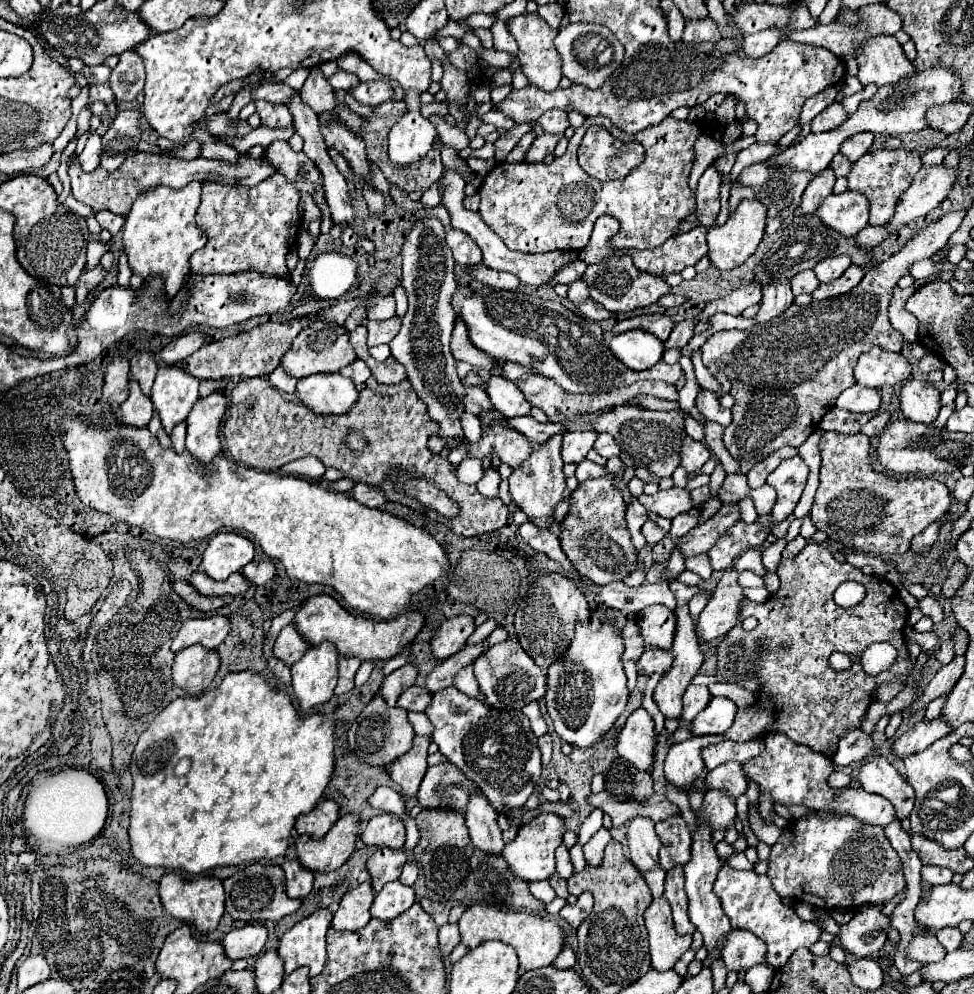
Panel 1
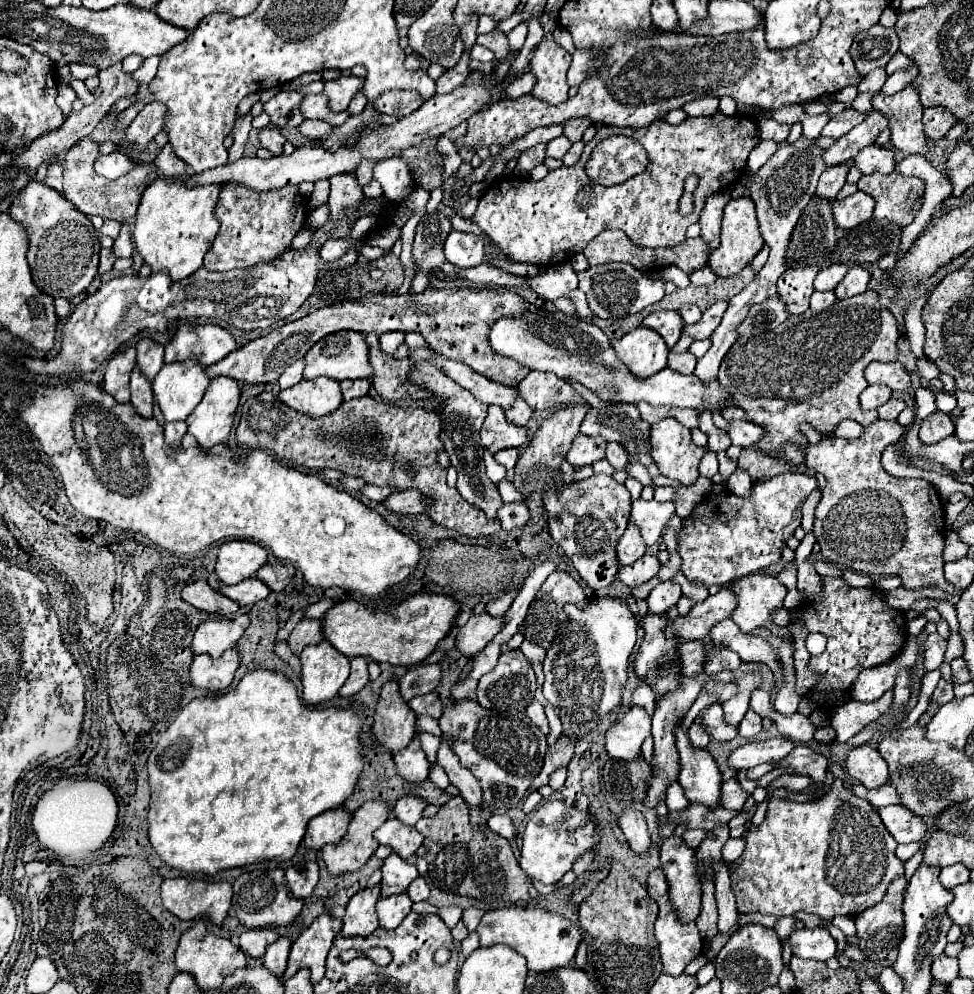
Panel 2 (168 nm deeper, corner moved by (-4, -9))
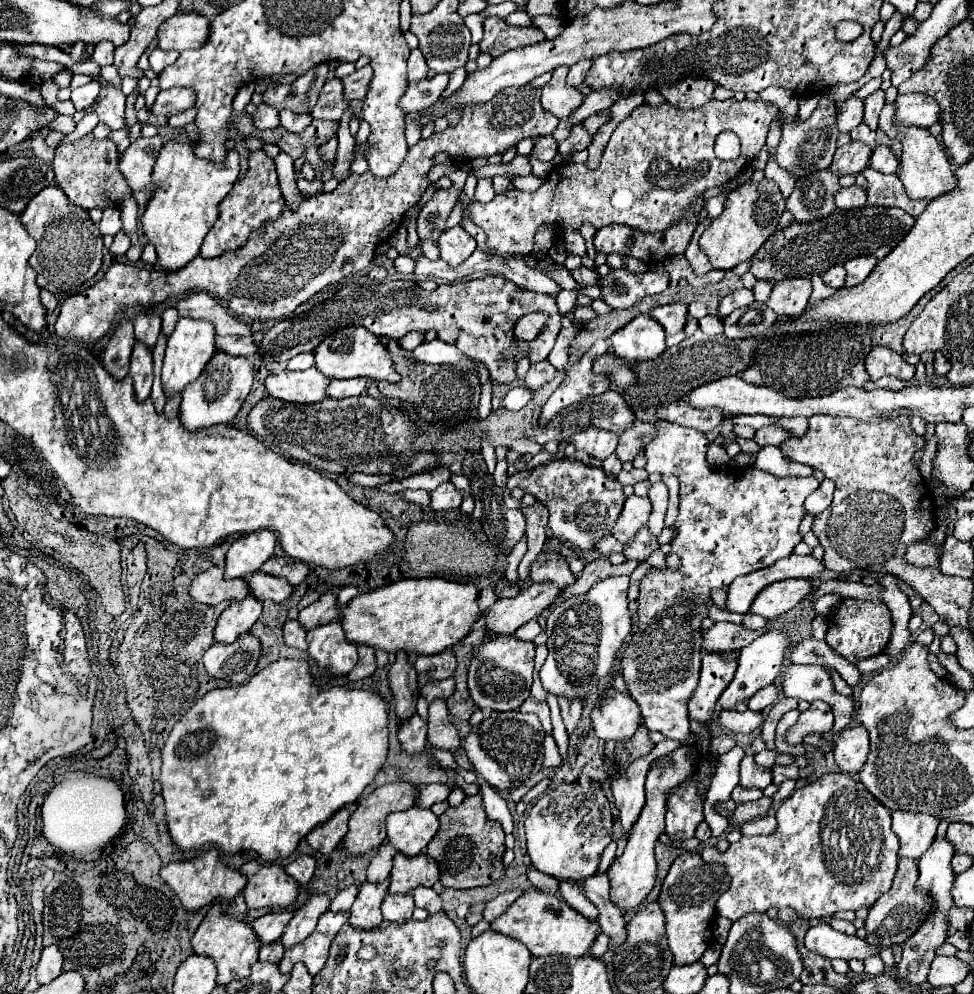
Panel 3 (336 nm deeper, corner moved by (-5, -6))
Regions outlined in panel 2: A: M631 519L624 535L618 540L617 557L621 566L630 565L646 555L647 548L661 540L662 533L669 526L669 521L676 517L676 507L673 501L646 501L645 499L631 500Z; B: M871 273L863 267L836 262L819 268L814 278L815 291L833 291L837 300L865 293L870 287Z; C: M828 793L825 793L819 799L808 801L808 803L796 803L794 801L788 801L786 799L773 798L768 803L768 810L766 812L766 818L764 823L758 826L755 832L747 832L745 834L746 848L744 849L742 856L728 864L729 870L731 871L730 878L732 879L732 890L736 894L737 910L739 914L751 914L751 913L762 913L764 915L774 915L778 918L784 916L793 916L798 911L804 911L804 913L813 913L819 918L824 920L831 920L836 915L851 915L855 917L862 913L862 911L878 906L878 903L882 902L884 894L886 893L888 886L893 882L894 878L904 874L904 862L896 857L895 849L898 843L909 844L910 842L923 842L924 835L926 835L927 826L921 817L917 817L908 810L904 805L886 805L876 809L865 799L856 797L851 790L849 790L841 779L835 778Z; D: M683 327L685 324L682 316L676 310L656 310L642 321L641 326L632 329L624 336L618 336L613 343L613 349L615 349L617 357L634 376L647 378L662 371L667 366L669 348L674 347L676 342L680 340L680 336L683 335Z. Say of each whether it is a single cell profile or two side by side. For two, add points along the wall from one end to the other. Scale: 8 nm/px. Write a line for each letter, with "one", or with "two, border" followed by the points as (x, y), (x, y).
A: two, border (629, 522), (633, 521), (637, 525), (647, 547)
B: two, border (850, 265), (833, 289), (833, 292)
C: two, border (877, 809), (876, 811), (882, 824), (897, 843)
D: two, border (641, 326), (643, 325), (656, 332), (668, 348)

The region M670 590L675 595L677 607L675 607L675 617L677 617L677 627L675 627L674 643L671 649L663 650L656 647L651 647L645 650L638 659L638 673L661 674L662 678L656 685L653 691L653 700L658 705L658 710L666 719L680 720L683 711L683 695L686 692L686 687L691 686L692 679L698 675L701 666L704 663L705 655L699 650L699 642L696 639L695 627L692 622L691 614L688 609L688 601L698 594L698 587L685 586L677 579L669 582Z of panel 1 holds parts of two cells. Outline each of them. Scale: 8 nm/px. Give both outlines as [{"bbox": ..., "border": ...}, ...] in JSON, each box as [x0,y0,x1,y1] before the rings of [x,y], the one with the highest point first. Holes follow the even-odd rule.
[{"bbox":[653,579,705,720],"border":[[[677,579],[669,582],[670,590],[675,595],[677,607],[675,607],[675,617],[677,617],[677,627],[675,627],[674,643],[671,650],[674,653],[674,664],[670,671],[664,675],[653,691],[653,700],[658,705],[658,710],[666,719],[680,720],[683,711],[683,695],[686,687],[691,686],[692,679],[698,675],[704,663],[705,655],[699,650],[699,642],[696,639],[695,627],[688,609],[688,601],[698,594],[698,587],[685,586]]]},{"bbox":[637,647,674,677],"border":[[[651,647],[638,659],[637,670],[639,674],[647,674],[648,677],[654,673],[664,675],[670,671],[673,664],[674,653],[671,649]]]}]

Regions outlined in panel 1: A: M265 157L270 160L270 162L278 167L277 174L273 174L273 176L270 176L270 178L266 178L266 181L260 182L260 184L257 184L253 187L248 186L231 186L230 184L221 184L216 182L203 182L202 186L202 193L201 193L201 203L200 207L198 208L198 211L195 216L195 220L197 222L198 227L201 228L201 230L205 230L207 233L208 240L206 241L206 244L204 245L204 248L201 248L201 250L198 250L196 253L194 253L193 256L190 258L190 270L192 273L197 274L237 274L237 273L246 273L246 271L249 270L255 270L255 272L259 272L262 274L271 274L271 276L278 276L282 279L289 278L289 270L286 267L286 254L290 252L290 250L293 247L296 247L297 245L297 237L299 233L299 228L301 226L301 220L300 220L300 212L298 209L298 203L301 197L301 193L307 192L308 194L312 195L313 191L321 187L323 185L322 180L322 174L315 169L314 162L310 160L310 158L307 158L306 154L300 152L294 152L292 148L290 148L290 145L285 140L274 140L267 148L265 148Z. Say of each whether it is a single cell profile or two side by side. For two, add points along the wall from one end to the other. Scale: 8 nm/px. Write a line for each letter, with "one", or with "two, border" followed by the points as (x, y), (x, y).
A: two, border (278, 171), (290, 182), (300, 193)

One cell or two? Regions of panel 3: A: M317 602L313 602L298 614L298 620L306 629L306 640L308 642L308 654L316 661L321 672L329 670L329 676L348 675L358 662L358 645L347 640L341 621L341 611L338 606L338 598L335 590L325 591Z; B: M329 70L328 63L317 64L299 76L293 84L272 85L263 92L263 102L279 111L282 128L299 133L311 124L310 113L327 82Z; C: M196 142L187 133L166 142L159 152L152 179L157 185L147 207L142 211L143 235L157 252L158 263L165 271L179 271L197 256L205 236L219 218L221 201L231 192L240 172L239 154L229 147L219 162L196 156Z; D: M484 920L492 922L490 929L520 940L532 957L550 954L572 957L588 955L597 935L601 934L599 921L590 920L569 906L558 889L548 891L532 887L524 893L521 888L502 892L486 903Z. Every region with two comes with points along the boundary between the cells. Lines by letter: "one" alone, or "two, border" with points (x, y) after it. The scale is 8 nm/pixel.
A: two, border (338, 620), (317, 625), (306, 631)
B: two, border (279, 111), (287, 108), (294, 113), (309, 114)
C: one
D: two, border (524, 893), (508, 907), (492, 922)

